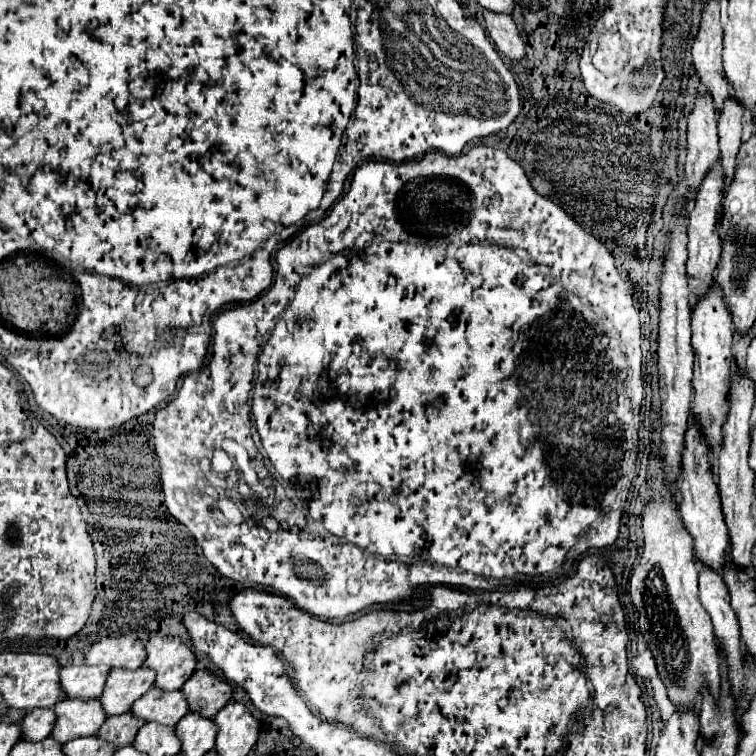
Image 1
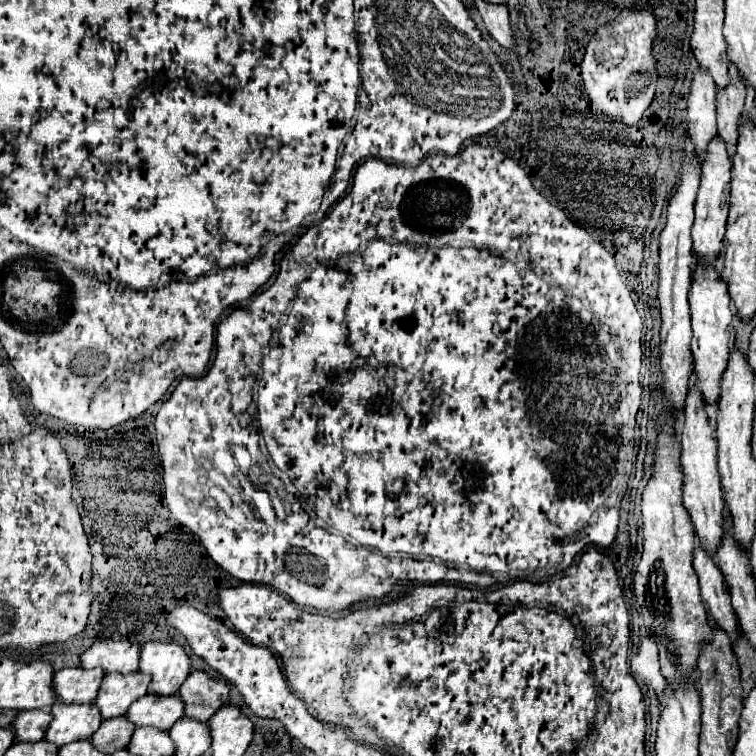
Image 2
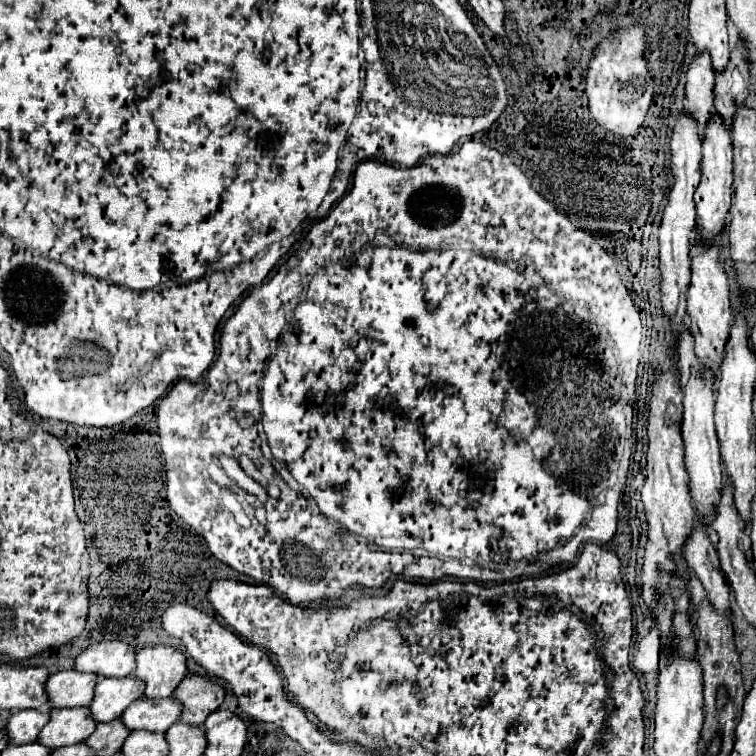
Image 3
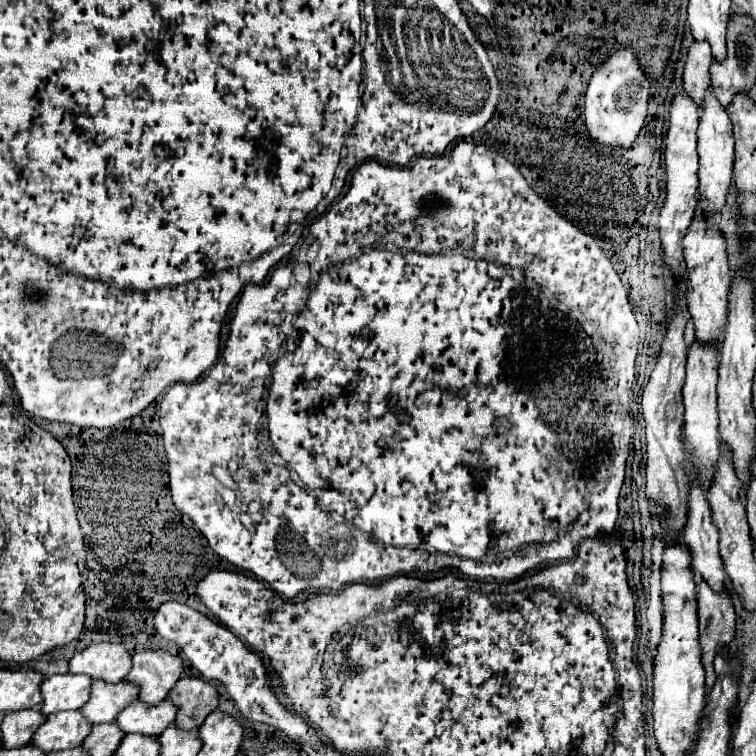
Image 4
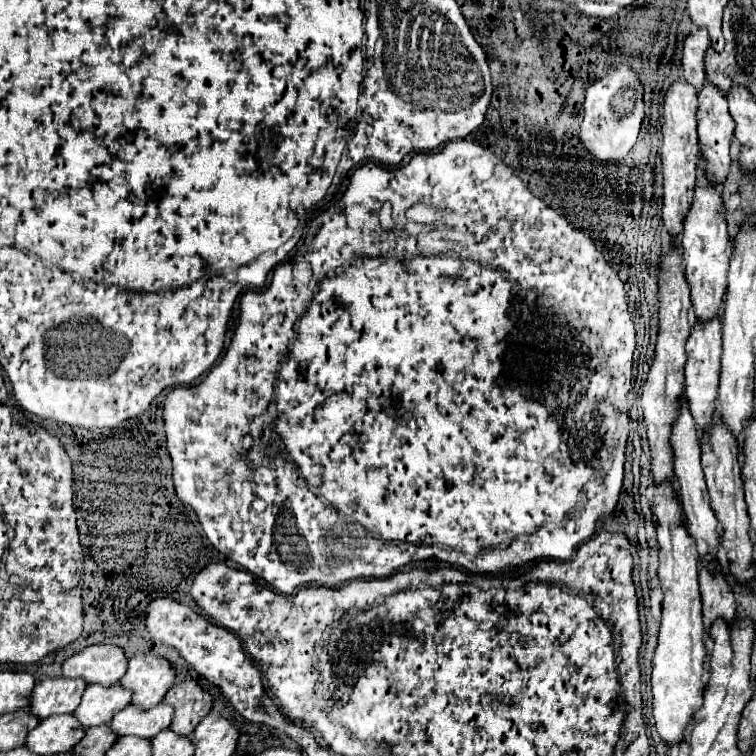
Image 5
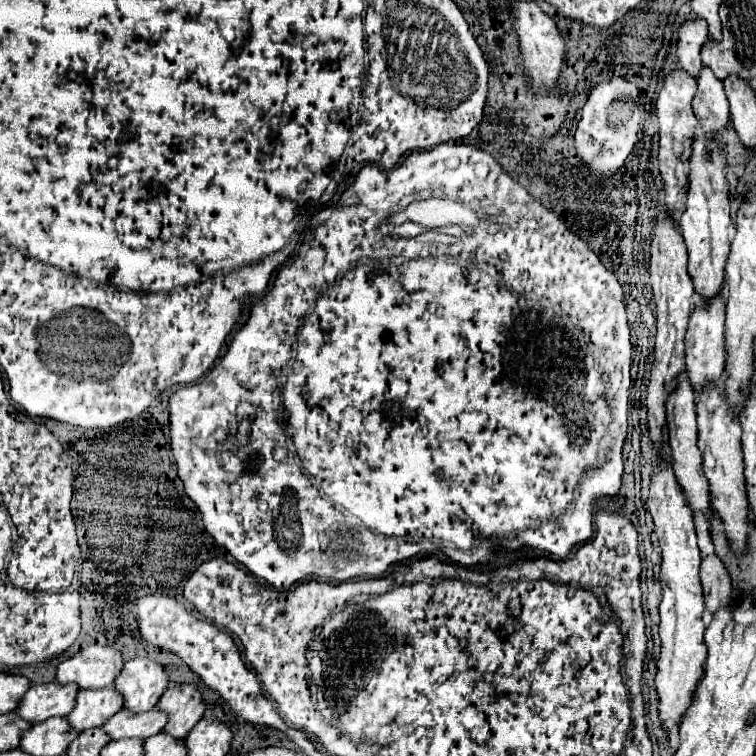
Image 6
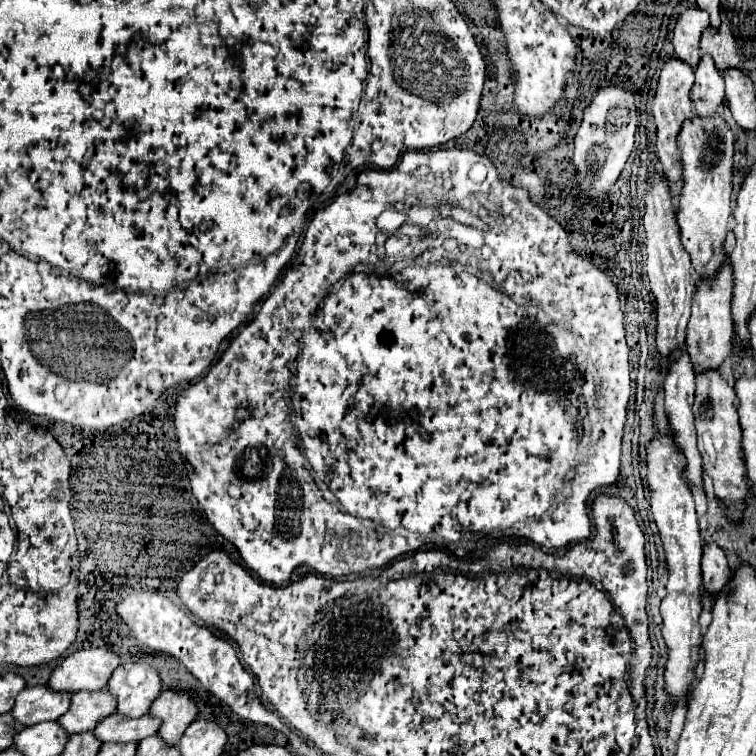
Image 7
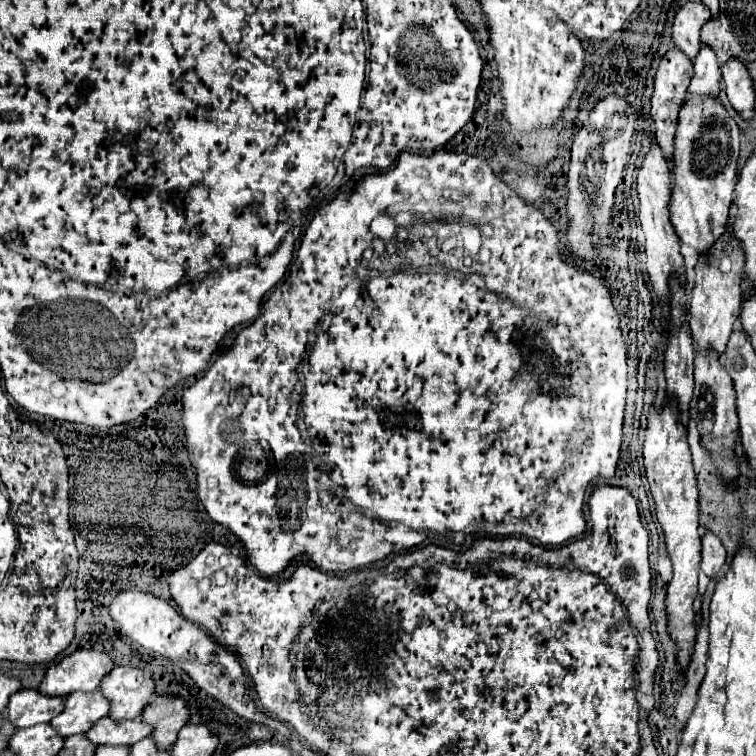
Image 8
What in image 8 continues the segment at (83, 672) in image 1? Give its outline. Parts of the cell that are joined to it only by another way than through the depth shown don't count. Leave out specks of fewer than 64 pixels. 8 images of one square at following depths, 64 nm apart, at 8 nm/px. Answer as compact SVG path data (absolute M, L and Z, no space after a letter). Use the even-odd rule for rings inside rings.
M22 688L10 696L8 718L18 728L50 722L64 708L62 696L44 696L40 690Z

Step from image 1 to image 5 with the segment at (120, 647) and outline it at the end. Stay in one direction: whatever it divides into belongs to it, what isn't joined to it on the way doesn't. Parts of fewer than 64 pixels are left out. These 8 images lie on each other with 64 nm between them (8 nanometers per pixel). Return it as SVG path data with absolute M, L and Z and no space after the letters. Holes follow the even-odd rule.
M94 644L74 654L62 664L62 672L68 678L82 676L88 684L112 686L126 674L128 658L120 646Z

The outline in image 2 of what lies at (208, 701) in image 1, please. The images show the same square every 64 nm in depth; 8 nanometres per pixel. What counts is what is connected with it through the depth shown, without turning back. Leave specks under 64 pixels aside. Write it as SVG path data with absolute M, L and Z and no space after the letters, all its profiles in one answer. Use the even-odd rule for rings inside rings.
M192 672L178 694L186 704L186 716L208 722L208 718L228 702L230 688L224 680L212 678L206 672Z

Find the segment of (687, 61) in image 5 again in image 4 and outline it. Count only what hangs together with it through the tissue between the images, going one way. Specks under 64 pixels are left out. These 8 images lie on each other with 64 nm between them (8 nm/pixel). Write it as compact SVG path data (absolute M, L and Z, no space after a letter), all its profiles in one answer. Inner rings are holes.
M694 42L688 50L688 60L684 68L684 92L686 96L694 98L698 108L702 108L702 100L710 88L710 44L708 42Z

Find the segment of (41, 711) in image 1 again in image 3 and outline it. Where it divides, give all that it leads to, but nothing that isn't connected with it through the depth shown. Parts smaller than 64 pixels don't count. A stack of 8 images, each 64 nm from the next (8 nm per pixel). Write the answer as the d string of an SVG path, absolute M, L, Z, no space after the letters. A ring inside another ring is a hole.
M20 710L14 712L8 720L8 736L10 736L10 744L30 744L38 740L40 730L46 726L46 722L50 720L48 712L40 712L40 710Z

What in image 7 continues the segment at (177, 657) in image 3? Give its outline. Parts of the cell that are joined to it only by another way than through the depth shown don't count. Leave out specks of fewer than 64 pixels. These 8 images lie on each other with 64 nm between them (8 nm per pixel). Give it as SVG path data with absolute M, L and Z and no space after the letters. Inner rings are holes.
M144 662L120 664L110 682L108 690L118 698L118 712L130 718L140 718L148 714L152 700L158 698L162 690L160 674Z

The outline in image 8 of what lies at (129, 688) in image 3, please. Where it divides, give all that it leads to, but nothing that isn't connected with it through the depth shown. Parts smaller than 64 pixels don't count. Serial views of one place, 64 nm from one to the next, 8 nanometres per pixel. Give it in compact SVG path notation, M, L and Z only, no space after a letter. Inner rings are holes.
M72 692L66 698L66 708L58 714L50 724L56 732L74 732L84 734L88 732L100 718L110 712L110 702L102 692Z

